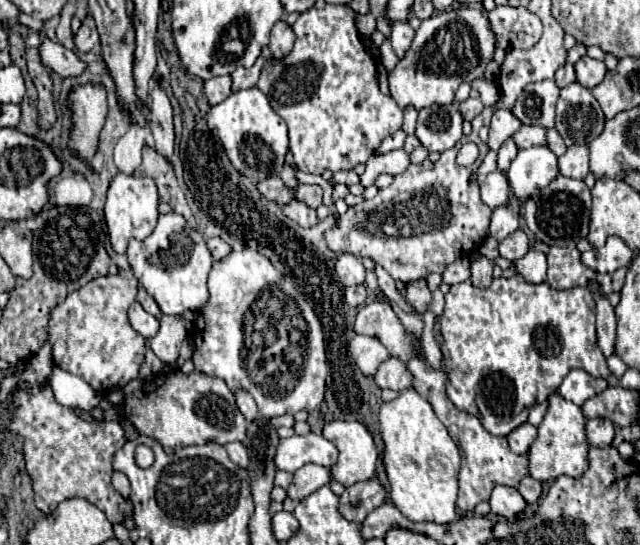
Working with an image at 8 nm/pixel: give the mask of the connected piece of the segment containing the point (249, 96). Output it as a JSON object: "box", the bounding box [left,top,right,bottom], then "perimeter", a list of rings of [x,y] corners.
{"box":[208,86,288,182],"perimeter":[[[254,86],[242,92],[230,94],[224,102],[216,104],[208,112],[208,126],[220,138],[232,166],[254,182],[268,176],[280,174],[284,168],[284,158],[288,152],[286,122],[274,114],[268,98]]]}

